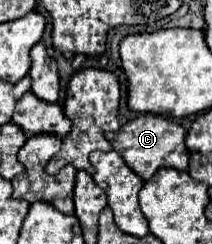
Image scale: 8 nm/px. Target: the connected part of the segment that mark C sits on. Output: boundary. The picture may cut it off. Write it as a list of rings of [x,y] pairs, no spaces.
[[[139,114],[137,118],[121,126],[117,134],[113,134],[111,144],[113,144],[113,150],[117,150],[125,158],[131,170],[135,170],[143,180],[149,180],[163,166],[171,166],[175,170],[187,170],[189,152],[185,146],[185,134],[187,130],[169,118],[153,116],[153,114]]]

